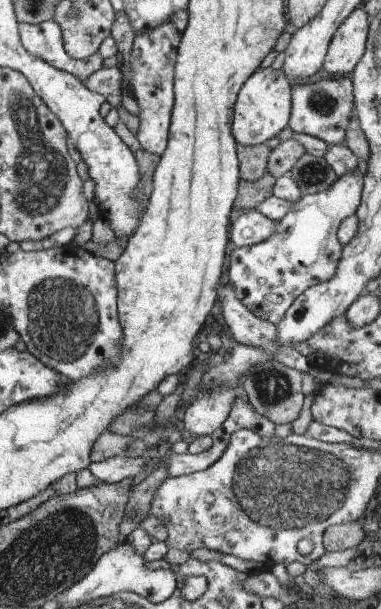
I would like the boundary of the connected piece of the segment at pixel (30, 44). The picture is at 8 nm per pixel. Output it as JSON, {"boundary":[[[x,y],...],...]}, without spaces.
{"boundary":[[[54,20],[37,25],[20,23],[20,37],[21,43],[34,56],[77,76],[82,81],[103,68],[103,58],[97,52],[88,59],[71,57],[65,48],[61,25]]]}

